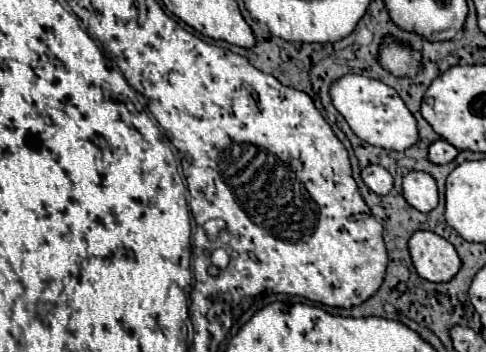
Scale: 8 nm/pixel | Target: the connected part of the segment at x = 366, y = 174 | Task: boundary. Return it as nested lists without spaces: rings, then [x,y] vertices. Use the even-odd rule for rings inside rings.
[[[366,166],[366,168],[362,168],[362,172],[360,172],[360,178],[364,180],[364,184],[372,190],[372,192],[376,192],[376,194],[390,194],[390,190],[392,190],[392,176],[388,174],[388,170],[384,170],[382,166]]]

